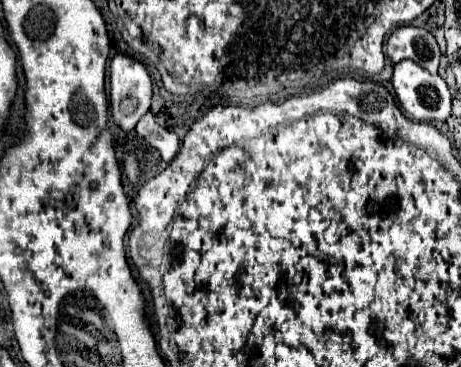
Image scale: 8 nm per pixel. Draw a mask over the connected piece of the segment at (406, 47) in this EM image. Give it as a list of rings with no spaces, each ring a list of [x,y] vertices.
[[[416,26],[396,28],[386,42],[386,52],[392,64],[398,64],[402,60],[414,60],[430,74],[438,74],[440,48],[434,36],[424,28],[416,28]]]

